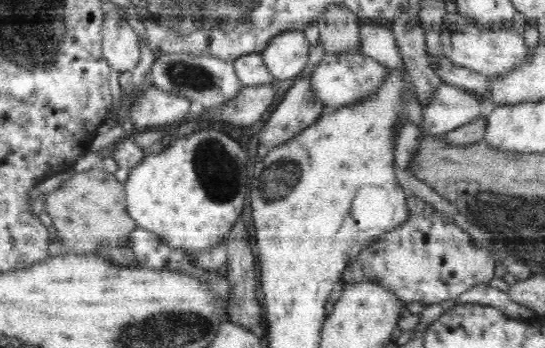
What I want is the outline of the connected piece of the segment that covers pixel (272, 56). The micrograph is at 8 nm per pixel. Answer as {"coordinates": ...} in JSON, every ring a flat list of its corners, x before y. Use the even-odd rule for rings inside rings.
{"coordinates":[[284,30,271,38,261,54,271,76,285,81,301,77,311,47,303,31]]}

